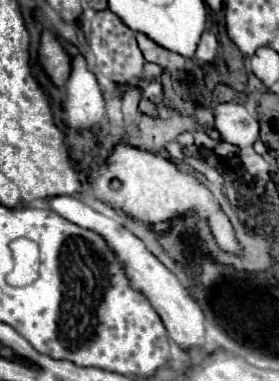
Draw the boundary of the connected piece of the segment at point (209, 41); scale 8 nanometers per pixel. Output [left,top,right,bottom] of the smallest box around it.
[195,31,217,63]

